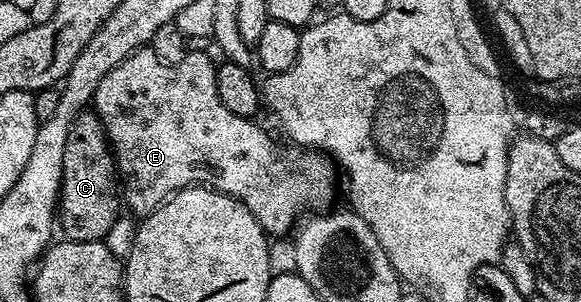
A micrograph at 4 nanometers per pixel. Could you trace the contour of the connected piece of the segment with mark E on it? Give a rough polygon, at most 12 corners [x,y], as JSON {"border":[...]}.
{"border":[[148,46],[102,82],[133,217],[199,186],[269,237],[328,210],[338,168],[218,98],[217,65]]}

